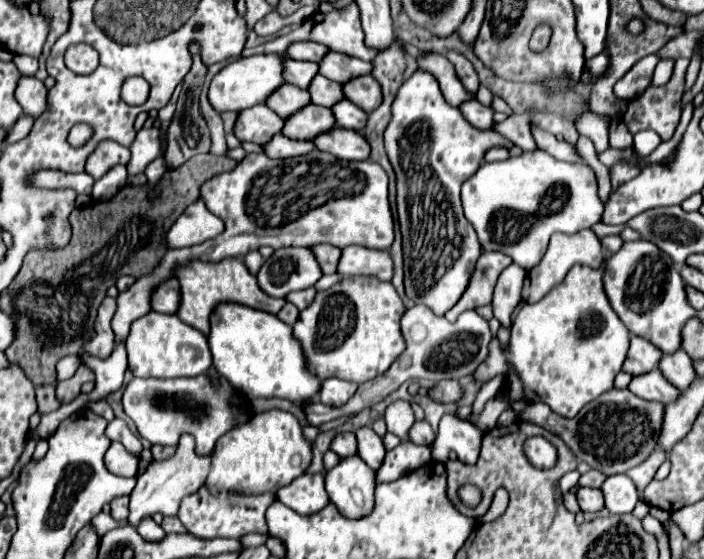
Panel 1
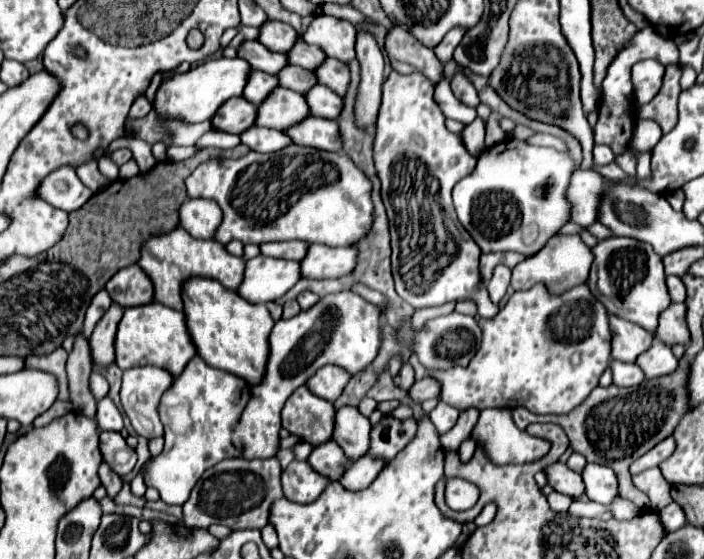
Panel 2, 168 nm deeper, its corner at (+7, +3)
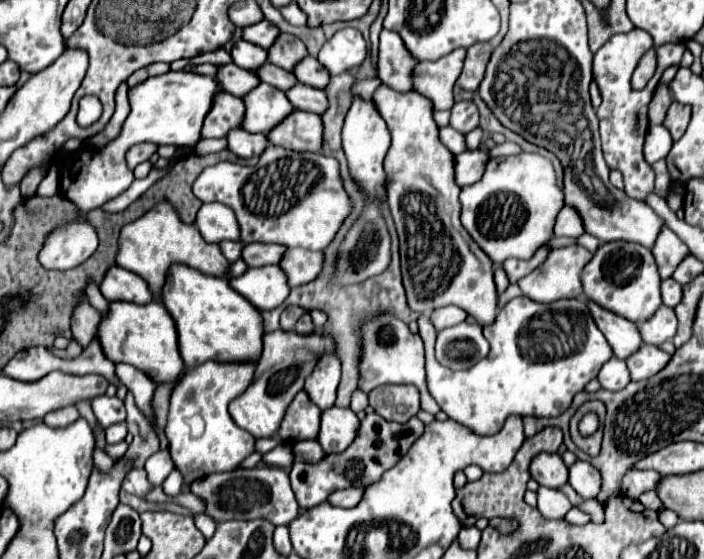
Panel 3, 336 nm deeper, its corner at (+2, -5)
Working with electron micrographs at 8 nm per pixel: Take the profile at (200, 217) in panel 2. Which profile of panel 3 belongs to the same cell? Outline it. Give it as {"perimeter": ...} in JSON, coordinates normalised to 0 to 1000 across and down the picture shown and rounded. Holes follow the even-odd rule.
{"perimeter":[[[310,361],[287,365],[278,386],[278,404],[293,433],[315,433],[315,429],[341,429],[341,404],[332,379]]]}

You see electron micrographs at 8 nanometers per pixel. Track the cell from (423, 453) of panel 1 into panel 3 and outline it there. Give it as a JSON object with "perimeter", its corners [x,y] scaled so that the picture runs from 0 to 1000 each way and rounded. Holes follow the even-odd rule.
{"perimeter":[[[491,873],[491,877],[477,877],[474,884],[469,884],[466,898],[472,905],[483,905],[483,909],[497,909],[497,905],[506,905],[506,898],[514,891],[517,877],[509,877],[509,873]]]}

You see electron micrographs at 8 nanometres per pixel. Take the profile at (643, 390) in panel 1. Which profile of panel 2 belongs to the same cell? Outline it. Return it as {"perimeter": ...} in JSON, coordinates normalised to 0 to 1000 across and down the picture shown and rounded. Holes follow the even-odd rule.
{"perimeter":[[[868,648],[868,662],[871,662],[871,687],[876,691],[905,691],[916,683],[916,669],[905,651]]]}

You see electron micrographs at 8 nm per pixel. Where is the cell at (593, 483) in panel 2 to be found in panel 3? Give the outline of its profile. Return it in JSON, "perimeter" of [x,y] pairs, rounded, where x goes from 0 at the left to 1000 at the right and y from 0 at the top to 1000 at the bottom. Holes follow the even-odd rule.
{"perimeter":[[[818,823],[813,834],[807,834],[807,866],[830,894],[841,894],[844,884],[849,884],[852,877],[852,848],[835,826]]]}

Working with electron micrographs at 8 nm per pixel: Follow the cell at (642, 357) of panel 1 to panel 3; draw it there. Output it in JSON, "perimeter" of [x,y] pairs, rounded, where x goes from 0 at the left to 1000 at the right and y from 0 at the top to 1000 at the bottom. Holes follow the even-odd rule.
{"perimeter":[[[832,537],[832,547],[835,547],[847,583],[852,587],[852,594],[861,601],[864,615],[869,619],[875,640],[889,644],[895,633],[901,633],[901,626],[906,626],[912,619],[912,605],[906,601],[906,587],[901,576],[849,547],[841,537]]]}

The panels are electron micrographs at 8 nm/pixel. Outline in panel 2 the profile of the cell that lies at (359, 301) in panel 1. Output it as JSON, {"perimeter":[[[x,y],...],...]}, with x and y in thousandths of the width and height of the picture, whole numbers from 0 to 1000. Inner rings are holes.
{"perimeter":[[[499,519],[464,526],[439,555],[430,555],[411,572],[391,576],[382,601],[382,623],[385,640],[379,676],[371,691],[359,694],[354,726],[348,730],[337,769],[331,769],[331,794],[342,805],[339,819],[345,823],[393,816],[402,723],[456,655],[476,651],[501,673],[516,665],[536,640],[541,623],[541,551]]]}

